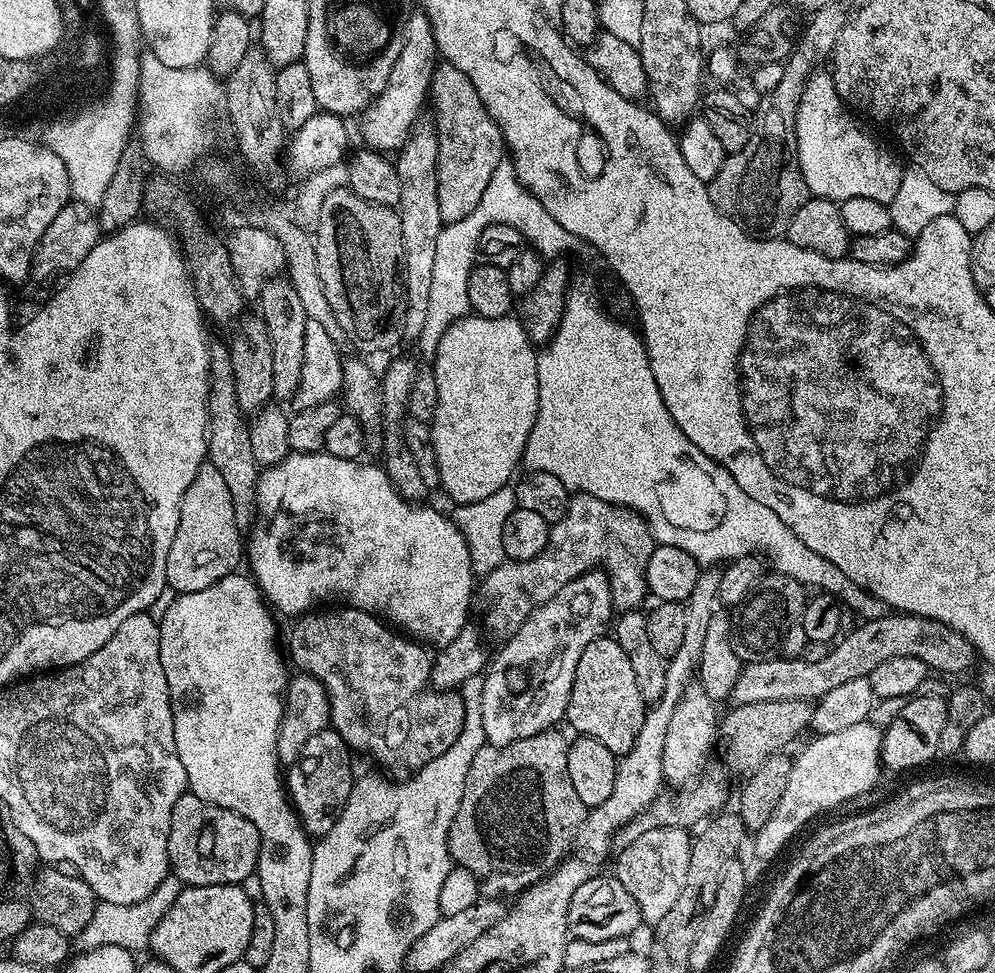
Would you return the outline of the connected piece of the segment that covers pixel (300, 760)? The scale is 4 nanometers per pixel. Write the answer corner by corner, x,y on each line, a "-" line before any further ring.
329,726
314,734
314,738
302,746
298,758
287,769
286,795
309,837
326,835
346,806
354,783
351,758
348,743
336,733
335,728

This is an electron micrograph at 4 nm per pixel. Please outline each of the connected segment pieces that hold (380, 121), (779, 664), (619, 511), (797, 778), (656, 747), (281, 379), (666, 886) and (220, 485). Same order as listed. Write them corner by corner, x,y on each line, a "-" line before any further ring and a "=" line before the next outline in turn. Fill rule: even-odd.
415,10
416,12
409,11
404,18
404,37
402,38
402,51
398,53
398,58
394,62
394,70
390,70
390,78
386,78
386,86
382,86
382,90
375,96
372,101
368,104
368,107
364,109
363,112
359,113
358,121
360,120
360,136
365,140
367,147
369,149
383,152
385,154
395,153
398,149
400,149
404,143
408,140
408,135
411,134
412,128
415,126
416,121
421,119
422,112
420,110
425,109
426,99
429,97
430,89
432,87
432,75
434,74
434,70
436,69
436,65
438,63
438,53
436,51
436,43
434,42
434,34
432,33
432,27
430,26
430,22
428,21
427,14
422,10
=
893,611
882,618
865,620
858,623
852,633
846,633
831,645
826,658
819,662
806,662
802,658
777,658
766,662
744,664
740,669
740,677
730,697
733,705
749,704
750,702
770,702
771,700
807,700
815,702
822,698
822,694
830,694
834,686
842,686
842,682
850,682
850,678
868,677
881,662
890,658
918,658
926,662
926,666
933,673
936,672
964,672
972,663
977,663
976,647
970,643
958,630
946,626
928,616
912,616
908,612
=
585,492
575,493
568,501
566,514
557,524
548,529
548,541
538,554
529,560
506,559
496,569
490,570
478,584
478,596
484,599
484,624
499,638
507,638
522,626
531,612
538,610
550,598
558,594
574,578
578,578
584,572
590,572
601,568
608,576
610,590
612,591
612,607
617,613
631,612
641,607
644,596
649,595
648,583
646,582
646,566
650,562
652,549
657,545
652,537
652,531
648,529
648,521
638,512
631,508
623,508
620,504
602,502
602,498
594,498
=
867,722
858,726
849,726
846,730
838,730
838,734
822,734
812,738
812,741
794,756
790,778
787,779
786,790
778,801
777,809
770,816
770,820
755,833
756,852
764,860
772,860
788,844
788,839
799,830
803,824
811,822
815,816
828,812
831,808
839,809
855,795
862,794
874,788
882,773
882,761
880,759
880,746
882,743
881,729
=
706,568
701,571
698,583
694,586
693,593
690,594
685,605
686,638
682,638
682,646
678,646
676,653
667,657
666,690
662,690
662,698
658,698
658,702
645,711
642,730
638,730
638,738
634,746
619,761
614,778
614,794
610,794
606,802
591,809
580,827
579,847
584,847
586,851
593,852
596,856
602,855
611,846
612,840
614,844
624,825
635,820
637,816
644,815
652,807
653,800
657,799
661,793
660,784
665,783
662,750
666,746
666,730
670,727
670,718
674,718
674,706
678,706
684,689
693,683
694,673
700,665
702,638
706,638
707,627
710,626
711,619
721,607
720,573
721,571
716,568
=
287,278
268,279
262,286
258,303
258,314
264,319
264,325
270,334
273,397
277,401
291,401
298,390
298,382
302,382
302,345
306,342
307,314
302,308
297,291
=
651,828
646,834
638,834
634,842
623,845
616,860
614,875
638,902
640,919
645,925
653,926
661,921
673,903
677,901
682,886
686,881
686,870
689,869
690,850
693,837
688,828
=
205,462
198,474
194,474
194,482
186,486
186,494
182,494
178,530
174,534
174,542
170,542
170,554
166,554
166,585
178,594
206,590
206,586
214,586
214,582
233,575
239,564
242,564
242,529
234,518
234,498
230,498
230,490
222,474

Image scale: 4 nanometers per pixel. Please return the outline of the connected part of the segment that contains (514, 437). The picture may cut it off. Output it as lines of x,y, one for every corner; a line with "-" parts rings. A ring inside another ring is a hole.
467,314
460,319
453,319
448,329
440,336
436,344
436,361
430,364
432,373
438,382
438,410
434,410
434,418
430,421
432,426
432,441
434,442
434,456
438,458
438,474
440,475
439,487
444,488
446,495
452,502
468,504
479,502
482,498
490,498
494,490
509,487
512,475
517,475
516,467
521,467
524,458
524,447
530,438
530,430
534,430
534,422
538,414
538,352
534,341
528,336
523,323
515,315
509,314
502,318
482,318
475,314

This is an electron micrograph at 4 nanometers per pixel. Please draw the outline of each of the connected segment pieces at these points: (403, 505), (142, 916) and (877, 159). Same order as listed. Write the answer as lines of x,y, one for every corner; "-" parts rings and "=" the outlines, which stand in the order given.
323,450
318,452
292,452
282,462
278,462
277,464
272,465
271,468
266,468
261,471
260,481
256,487
256,518
250,529
250,535
252,535
252,537
250,537
249,540
247,537
246,540
246,564
249,564
249,566
252,567
252,569
250,569
250,575
252,579
256,581
256,587
260,589
265,601
267,601
267,603
271,605
277,613
280,611
282,615
292,616
291,618
299,618
313,611
313,609
317,606
323,605
320,604
323,600
336,600
332,602
346,602
347,607
360,608
363,612
370,612
375,614
377,617
383,618
389,625
403,630
409,637
415,638
417,641
423,642
425,645
433,646
432,644
436,644
435,646
443,646
445,644
449,644
450,642
454,642
454,638
458,638
460,631
469,623
468,607
472,604
472,596
474,600
474,573
471,566
470,550
466,546
466,538
462,534
462,530
452,520
451,515
444,514
443,516
443,514
436,508
420,508
424,506
413,506
409,503
409,501
402,499
402,497
398,494
396,487
394,487
394,485
390,482
390,478
386,475
386,473
384,473
383,467
376,465
375,468
372,464
364,463
365,462
361,462
360,460
334,458
330,453
=
169,874
165,880
142,902
134,902
130,906
121,904
97,903
94,918
82,926
82,930
74,938
74,948
77,953
89,952
98,946
122,946
127,952
140,954
152,943
152,931
158,926
160,919
174,906
174,898
178,898
181,890
180,879
=
818,70
809,76
795,118
803,180
817,199
840,203
846,198
871,198
887,205
898,194
903,167
900,168
892,153
880,148
851,114
854,115
838,94
831,73

